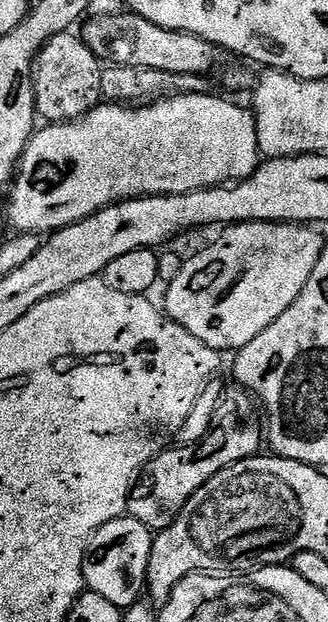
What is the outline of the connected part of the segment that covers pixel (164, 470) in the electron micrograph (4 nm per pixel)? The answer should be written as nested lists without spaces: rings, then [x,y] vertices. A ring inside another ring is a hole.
[[[232,388],[222,392],[219,407],[215,407],[215,419],[211,419],[209,434],[202,441],[196,445],[178,444],[177,449],[166,447],[158,457],[145,465],[141,478],[133,483],[128,516],[139,519],[139,523],[154,531],[171,527],[195,491],[219,475],[221,469],[234,465],[236,461],[258,456],[260,449],[257,448],[263,445],[263,425],[257,422],[258,406],[248,389]]]

